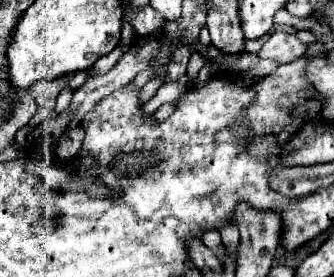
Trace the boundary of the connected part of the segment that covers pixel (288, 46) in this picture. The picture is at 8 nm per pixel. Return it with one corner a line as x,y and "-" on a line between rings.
278,31
272,33
272,37
264,43
260,49
260,57
274,59
278,63
290,63
306,55
306,45
302,45
296,37
278,37

